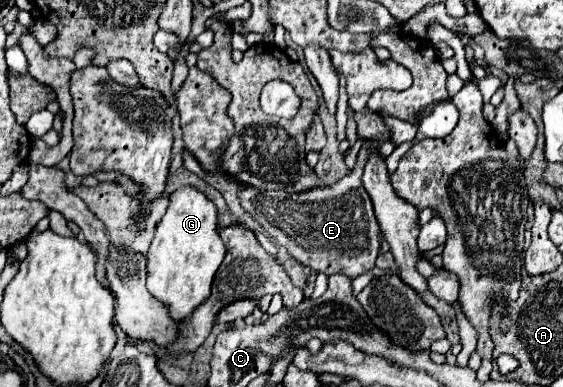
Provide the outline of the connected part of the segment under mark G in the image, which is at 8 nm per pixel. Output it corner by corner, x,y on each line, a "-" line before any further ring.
181,186
169,198
169,206
157,224
149,248
149,292
169,306
175,320
185,320
207,296
217,268
225,256
225,246
217,232
217,206
195,186

